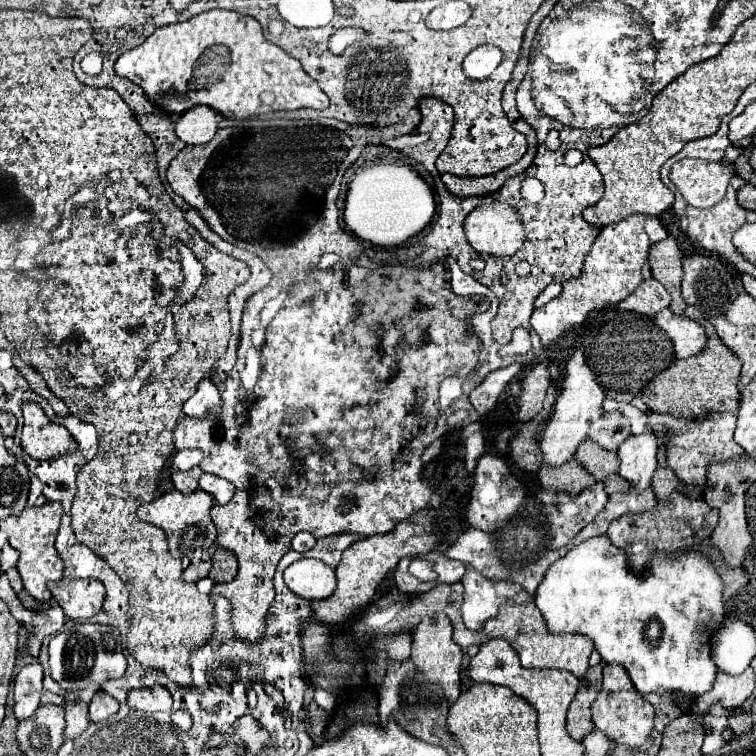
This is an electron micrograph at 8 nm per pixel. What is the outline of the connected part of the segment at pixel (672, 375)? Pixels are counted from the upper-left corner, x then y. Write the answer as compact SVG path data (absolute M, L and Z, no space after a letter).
M687 305L685 315L697 321L707 331L707 337L709 337L707 347L699 355L675 361L669 369L659 373L645 387L645 393L643 393L645 405L655 413L671 413L673 417L685 417L685 419L699 419L699 417L707 417L711 413L723 413L723 411L735 413L739 407L737 385L739 385L741 361L721 343L713 325L703 317L703 313L699 313L699 309Z

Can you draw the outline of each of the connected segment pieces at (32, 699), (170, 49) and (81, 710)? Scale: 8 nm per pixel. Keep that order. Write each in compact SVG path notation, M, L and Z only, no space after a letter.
M39 663L25 665L15 677L15 717L27 719L39 707L39 695L43 689L43 667Z
M205 11L189 21L165 25L157 29L143 45L125 51L117 63L115 73L143 87L149 101L165 113L185 113L195 105L209 105L227 119L249 119L267 115L271 111L293 111L311 107L317 111L327 109L329 99L319 85L303 71L301 63L287 55L281 47L267 41L257 19L235 11Z
M71 703L65 707L65 719L67 719L67 727L63 731L65 739L77 739L89 725L89 709L87 703Z

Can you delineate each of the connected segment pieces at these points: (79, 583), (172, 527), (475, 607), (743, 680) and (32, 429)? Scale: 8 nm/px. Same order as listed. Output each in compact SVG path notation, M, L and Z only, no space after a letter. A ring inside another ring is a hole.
M61 579L47 587L69 619L93 617L105 599L105 587L97 579Z
M197 489L191 495L183 495L179 491L171 491L161 495L159 499L151 501L151 503L143 503L137 509L137 517L141 521L153 523L157 527L161 527L167 533L167 541L169 541L169 553L173 557L187 557L189 553L193 553L195 549L209 549L215 543L217 537L217 529L215 523L209 517L209 511L213 507L213 497L201 489Z
M467 567L461 583L465 585L461 613L467 629L481 629L487 619L493 619L499 613L503 603L533 603L533 597L527 591L519 591L519 587L507 587L507 581L485 579L471 567Z
M747 667L741 675L717 673L713 689L703 697L697 697L695 705L699 707L701 715L705 715L707 709L715 703L721 703L727 709L737 709L745 703L745 699L753 693L753 689L755 689L755 675L751 667Z
M25 403L23 405L23 433L21 433L21 447L33 459L51 459L67 453L75 453L77 445L71 433L53 423L39 405Z

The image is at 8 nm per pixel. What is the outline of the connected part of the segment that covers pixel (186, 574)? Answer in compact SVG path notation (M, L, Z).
M193 561L193 563L183 571L181 579L187 581L187 583L195 583L195 581L207 577L207 575L209 575L209 569L211 569L211 561Z

